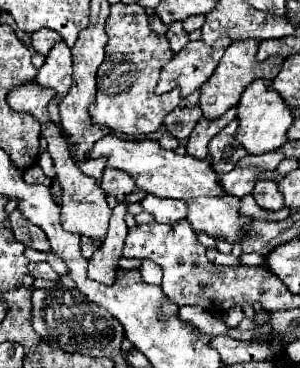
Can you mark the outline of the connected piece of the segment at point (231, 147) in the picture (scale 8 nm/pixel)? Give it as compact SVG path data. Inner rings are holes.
M236 119L230 121L208 145L208 149L210 149L210 167L218 175L232 171L238 165L238 161L246 155L246 149L240 147L234 139L236 127L238 127L238 121Z

